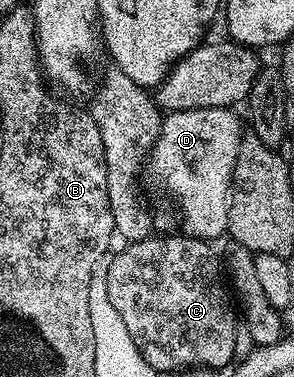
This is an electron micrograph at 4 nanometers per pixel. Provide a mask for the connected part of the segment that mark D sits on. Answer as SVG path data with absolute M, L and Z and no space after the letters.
M199 107L189 111L174 111L163 116L160 136L152 146L150 171L152 175L176 198L180 215L184 218L183 230L194 239L216 241L228 229L230 205L232 204L232 174L238 161L240 141L244 138L245 128L240 128L240 119L231 107Z

